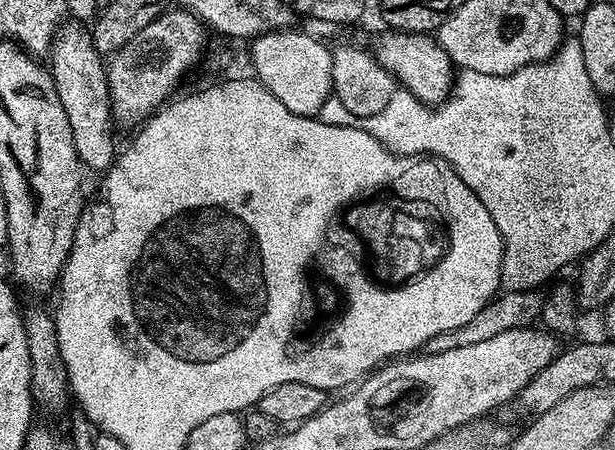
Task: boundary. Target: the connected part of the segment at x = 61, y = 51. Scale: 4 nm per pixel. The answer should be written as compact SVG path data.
M74 19L66 20L53 40L51 72L55 91L59 91L59 103L67 111L67 123L71 123L71 135L75 139L75 151L86 170L104 171L115 160L113 149L113 108L109 103L109 74L103 54L95 47L92 32Z

